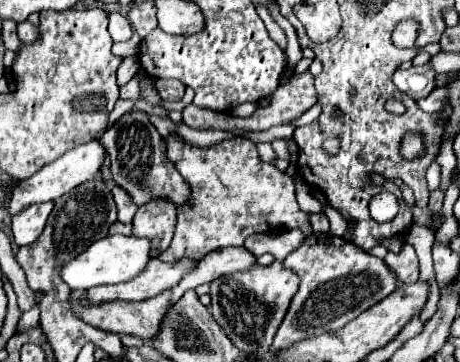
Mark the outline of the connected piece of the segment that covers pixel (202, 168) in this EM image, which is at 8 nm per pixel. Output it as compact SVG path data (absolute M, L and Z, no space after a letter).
M177 134L163 138L167 146L167 158L175 164L181 176L191 184L191 204L177 210L177 230L171 246L159 256L163 262L177 262L181 258L199 260L207 252L223 248L223 236L227 236L227 246L243 246L245 238L261 232L301 229L307 236L312 230L305 230L305 212L301 211L295 196L295 176L279 172L273 164L259 160L257 146L247 138L221 140L209 148L199 148L189 144Z

